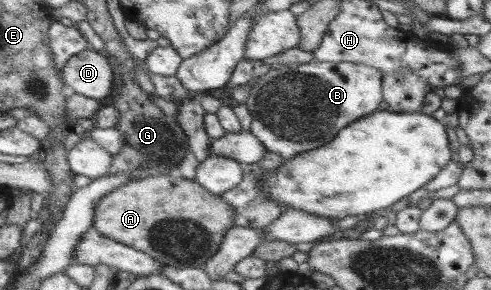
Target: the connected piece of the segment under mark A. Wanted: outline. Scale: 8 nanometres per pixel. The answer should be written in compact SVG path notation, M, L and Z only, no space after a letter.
M171 173L133 178L103 194L93 210L93 227L105 237L147 253L163 265L171 265L177 269L202 268L219 250L219 244L223 243L226 230L235 226L233 214L235 214L233 209L219 195L209 193L208 189L201 187L196 181L183 179L180 175Z

